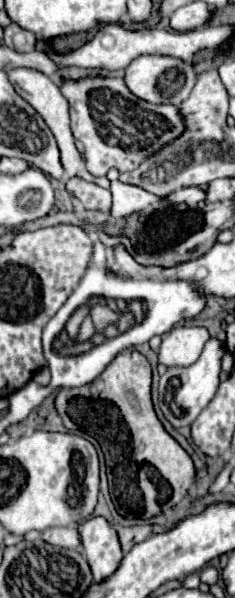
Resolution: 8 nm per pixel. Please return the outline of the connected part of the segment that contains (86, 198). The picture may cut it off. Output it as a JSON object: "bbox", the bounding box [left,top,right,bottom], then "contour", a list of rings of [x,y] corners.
{"bbox":[66,178,112,212],"contour":[[[72,178],[66,182],[68,192],[83,203],[86,209],[108,212],[112,206],[112,195],[109,189],[94,182],[84,182],[80,178]]]}

